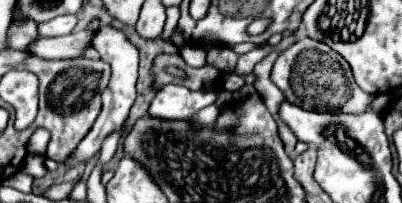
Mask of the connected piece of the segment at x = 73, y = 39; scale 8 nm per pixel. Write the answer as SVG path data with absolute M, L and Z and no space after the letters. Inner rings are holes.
M93 31L69 33L63 37L39 37L37 43L31 43L27 51L41 59L73 59L79 57L85 47L91 45Z

